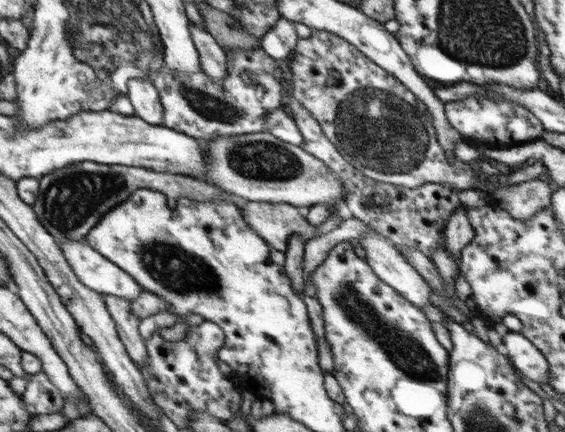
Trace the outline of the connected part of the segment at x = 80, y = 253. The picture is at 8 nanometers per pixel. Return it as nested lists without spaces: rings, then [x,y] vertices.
[[[61,241],[65,255],[73,264],[75,272],[91,288],[105,295],[117,295],[125,299],[133,299],[141,295],[143,290],[133,279],[133,275],[125,271],[119,264],[105,257],[91,244],[79,241]]]

